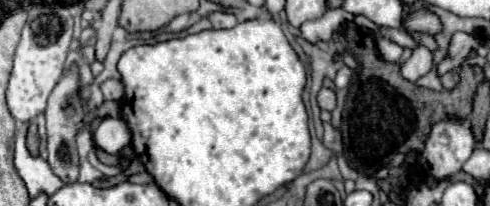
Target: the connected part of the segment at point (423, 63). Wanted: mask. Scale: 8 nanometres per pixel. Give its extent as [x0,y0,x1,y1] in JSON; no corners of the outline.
[401,46,433,82]

